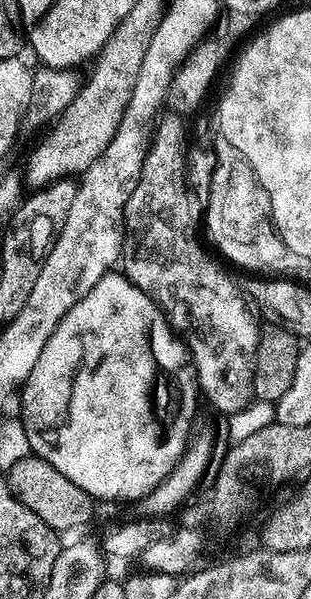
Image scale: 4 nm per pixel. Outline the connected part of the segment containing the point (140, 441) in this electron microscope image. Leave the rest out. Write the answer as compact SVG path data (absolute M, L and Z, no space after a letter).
M121 273L104 275L100 281L78 301L72 309L59 321L55 333L47 337L47 345L43 345L43 353L39 353L39 361L35 361L35 369L31 369L31 377L19 389L21 395L21 412L19 418L25 430L30 452L36 458L50 463L67 477L67 481L75 481L79 489L83 489L94 501L101 499L134 499L140 501L175 471L182 455L191 442L189 430L193 427L193 418L197 415L197 399L199 403L199 388L197 374L193 369L189 350L177 338L169 326L161 309L148 299L129 279Z

